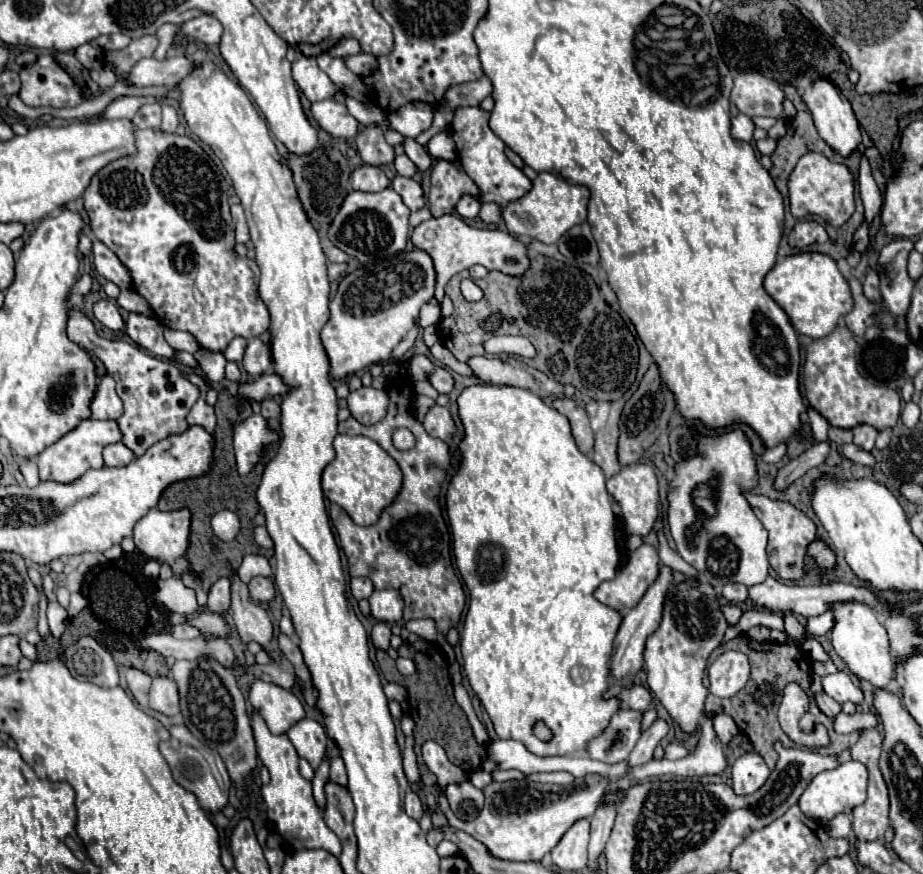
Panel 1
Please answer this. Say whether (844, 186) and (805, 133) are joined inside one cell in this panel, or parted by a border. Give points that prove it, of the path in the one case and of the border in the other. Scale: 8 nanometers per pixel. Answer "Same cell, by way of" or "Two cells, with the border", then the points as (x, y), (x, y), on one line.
Two cells, with the border (789, 195), (788, 178), (796, 167), (798, 160), (808, 152), (817, 152), (823, 154), (832, 162), (845, 164), (854, 174)

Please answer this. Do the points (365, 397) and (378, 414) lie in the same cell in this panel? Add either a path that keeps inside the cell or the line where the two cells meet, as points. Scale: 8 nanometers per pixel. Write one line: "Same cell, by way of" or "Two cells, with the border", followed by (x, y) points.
Same cell, by way of (374, 405)

